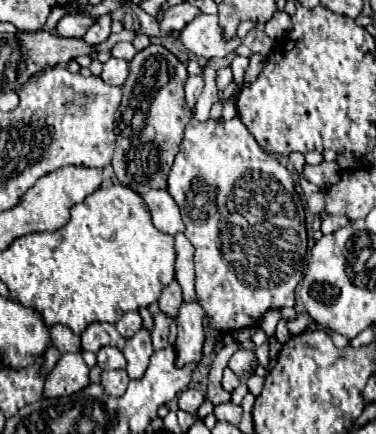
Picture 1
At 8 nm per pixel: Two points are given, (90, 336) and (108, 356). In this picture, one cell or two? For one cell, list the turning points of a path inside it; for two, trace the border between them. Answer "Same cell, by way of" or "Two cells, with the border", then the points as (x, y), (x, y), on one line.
Two cells, with the border (97, 354), (104, 346), (115, 346), (116, 348), (119, 348), (122, 351)

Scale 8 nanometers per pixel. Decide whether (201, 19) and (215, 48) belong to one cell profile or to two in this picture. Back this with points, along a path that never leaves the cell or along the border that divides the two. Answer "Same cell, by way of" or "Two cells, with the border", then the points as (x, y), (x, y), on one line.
Same cell, by way of (212, 30)

